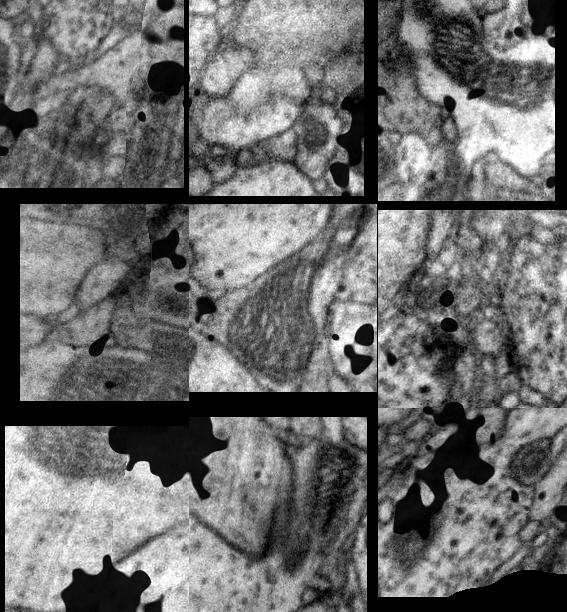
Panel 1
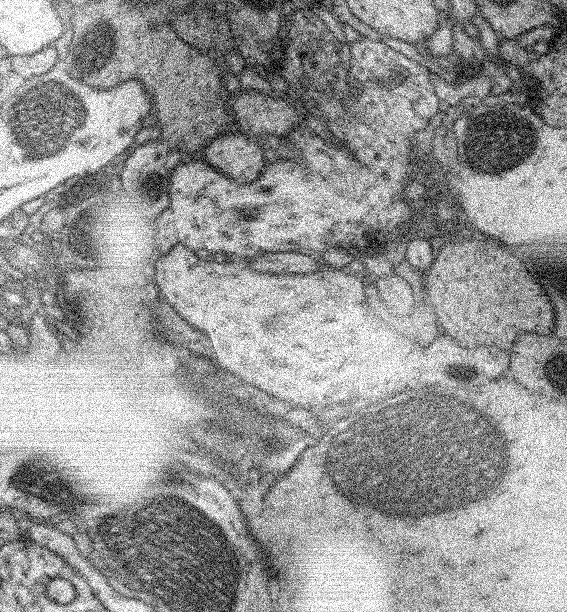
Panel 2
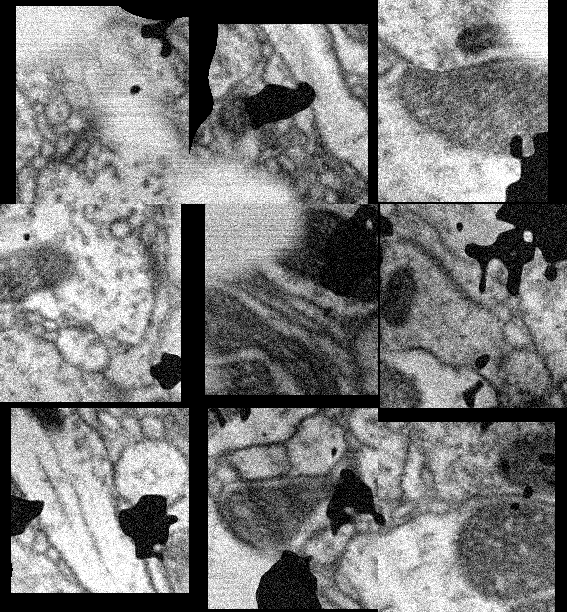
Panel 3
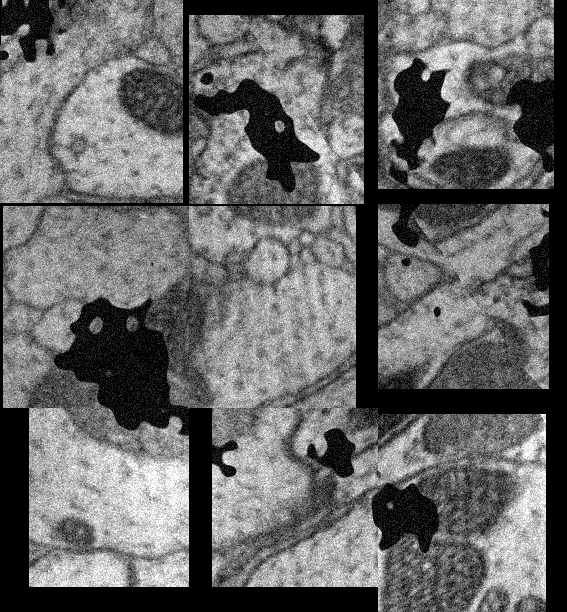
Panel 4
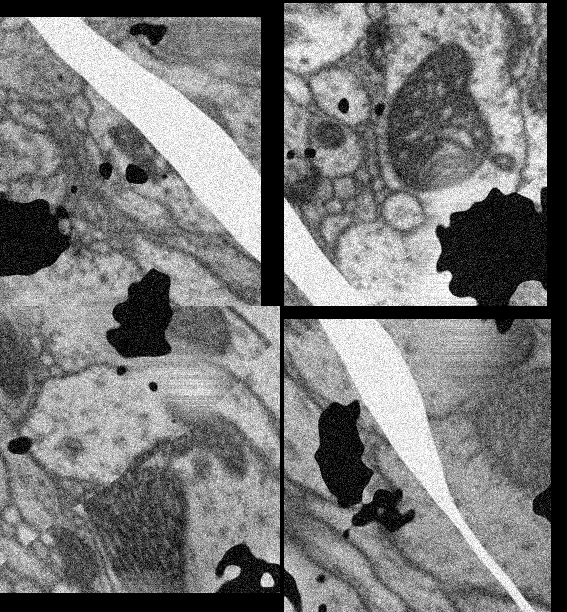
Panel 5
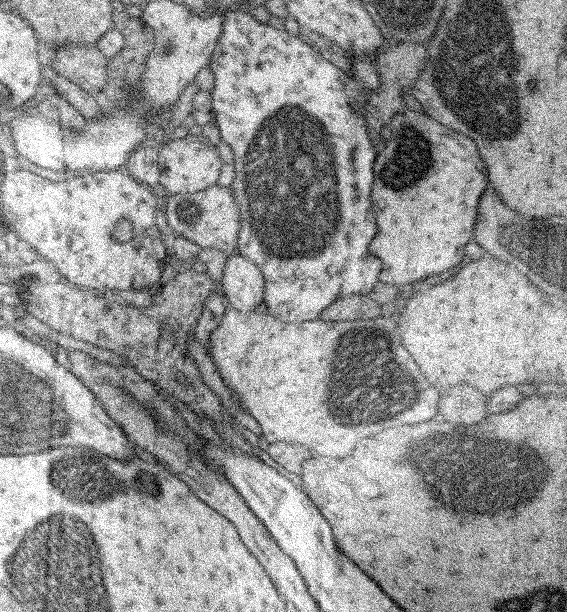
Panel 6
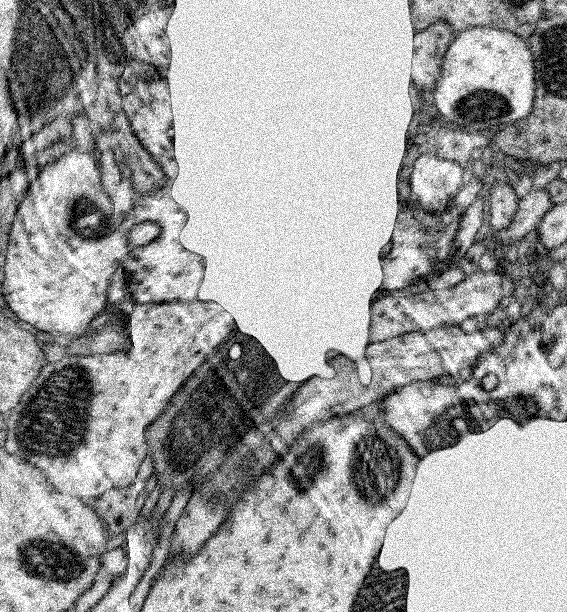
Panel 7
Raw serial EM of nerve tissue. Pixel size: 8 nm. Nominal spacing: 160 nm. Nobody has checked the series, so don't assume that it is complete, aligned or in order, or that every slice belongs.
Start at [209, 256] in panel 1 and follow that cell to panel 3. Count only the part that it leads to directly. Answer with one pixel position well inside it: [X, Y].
[438, 18]

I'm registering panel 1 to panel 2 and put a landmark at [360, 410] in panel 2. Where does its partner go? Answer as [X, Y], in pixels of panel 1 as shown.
[157, 312]

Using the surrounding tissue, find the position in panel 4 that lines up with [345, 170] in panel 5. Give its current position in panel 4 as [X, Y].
[345, 223]

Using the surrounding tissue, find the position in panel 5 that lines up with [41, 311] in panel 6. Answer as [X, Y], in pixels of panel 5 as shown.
[146, 247]

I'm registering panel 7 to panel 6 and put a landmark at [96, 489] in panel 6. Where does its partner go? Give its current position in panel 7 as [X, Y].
[360, 502]

